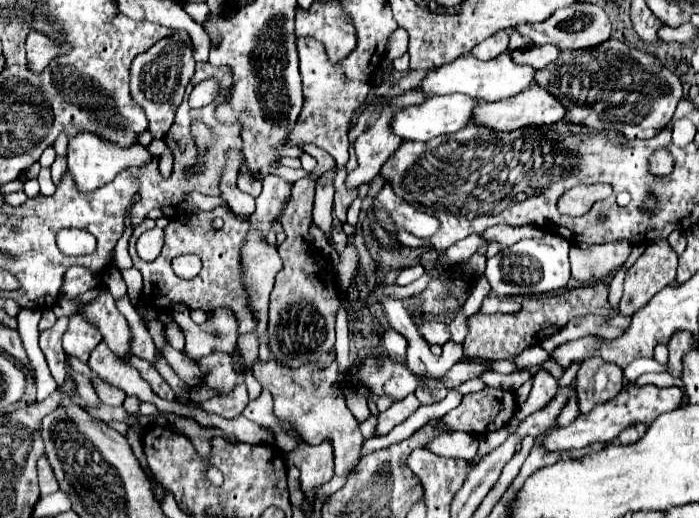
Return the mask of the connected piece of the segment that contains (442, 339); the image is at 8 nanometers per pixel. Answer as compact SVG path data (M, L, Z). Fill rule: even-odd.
M412 313L412 319L420 319L420 333L426 337L426 341L430 345L446 345L450 341L450 329L446 323L440 321L428 321L424 317L420 317L420 313Z

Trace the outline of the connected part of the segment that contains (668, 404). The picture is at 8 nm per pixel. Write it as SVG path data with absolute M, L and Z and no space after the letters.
M630 385L628 389L622 389L614 399L606 401L604 405L596 405L588 415L578 415L576 421L572 421L566 427L556 427L550 433L546 433L542 447L544 451L558 451L558 453L566 453L570 449L580 449L586 445L592 445L596 441L600 443L608 443L614 441L622 429L626 429L628 425L636 423L636 421L644 421L646 425L650 425L654 421L654 417L658 417L660 413L666 411L674 411L676 407L680 407L682 401L682 391L678 387L668 387L668 389L660 389L654 385L644 385L644 387L636 387Z

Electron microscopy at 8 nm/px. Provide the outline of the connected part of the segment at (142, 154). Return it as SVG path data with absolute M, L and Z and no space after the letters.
M78 133L68 143L68 173L80 193L96 191L112 183L120 171L130 167L144 167L150 161L152 155L142 145L132 145L132 149L116 149L116 145L104 145L104 141L100 141L100 137L92 137L92 133Z

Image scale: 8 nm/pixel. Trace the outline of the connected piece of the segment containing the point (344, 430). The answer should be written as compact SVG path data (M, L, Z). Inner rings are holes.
M276 361L270 363L254 363L254 377L262 387L266 387L274 397L274 413L278 419L290 421L292 427L298 431L304 443L308 445L320 445L324 441L330 441L334 449L334 473L336 475L350 475L350 471L356 467L358 453L362 447L362 433L360 427L346 407L346 401L342 399L340 391L336 389L336 377L338 377L338 363L334 361L326 369L318 369L318 365L302 365L300 369L284 369L284 365L276 365Z

